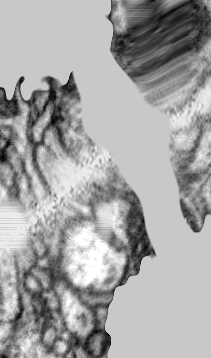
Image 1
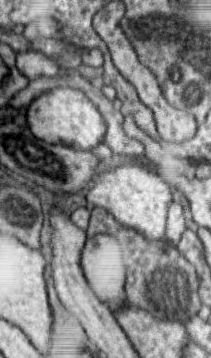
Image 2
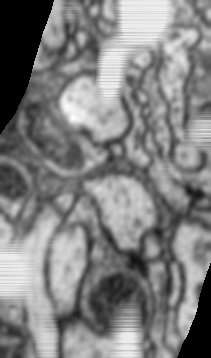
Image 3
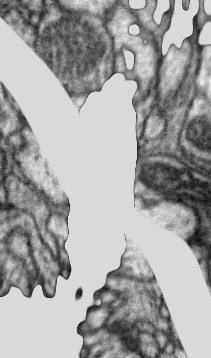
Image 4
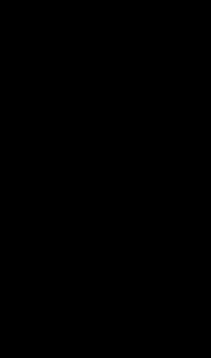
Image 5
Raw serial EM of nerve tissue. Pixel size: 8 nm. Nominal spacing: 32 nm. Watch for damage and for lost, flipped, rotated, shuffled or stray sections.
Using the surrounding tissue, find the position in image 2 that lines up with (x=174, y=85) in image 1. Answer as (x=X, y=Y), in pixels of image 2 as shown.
(x=135, y=266)

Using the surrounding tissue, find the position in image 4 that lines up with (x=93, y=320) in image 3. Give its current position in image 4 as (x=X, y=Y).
(x=93, y=24)

